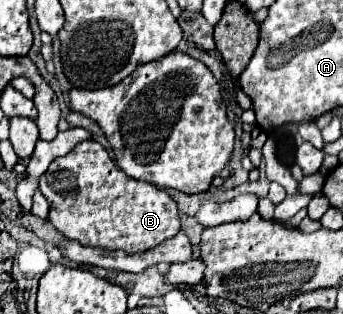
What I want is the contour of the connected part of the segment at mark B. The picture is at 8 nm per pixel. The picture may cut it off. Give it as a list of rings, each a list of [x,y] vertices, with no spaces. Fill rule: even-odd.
[[[92,140],[92,142],[80,142],[80,144],[76,144],[76,148],[74,148],[74,150],[72,150],[72,152],[68,152],[68,154],[66,154],[66,156],[62,156],[62,158],[58,158],[58,160],[56,160],[56,162],[54,162],[54,168],[52,168],[52,170],[48,170],[48,180],[46,180],[46,174],[44,174],[44,176],[42,176],[42,180],[40,180],[40,192],[42,192],[42,194],[44,194],[44,198],[46,198],[46,200],[48,200],[48,202],[50,202],[50,214],[48,214],[48,220],[50,220],[50,222],[52,222],[52,224],[54,224],[54,228],[56,228],[56,230],[58,230],[58,232],[60,232],[60,234],[62,234],[62,236],[66,236],[66,238],[70,238],[70,240],[76,240],[76,242],[80,242],[80,244],[82,244],[82,246],[94,246],[94,248],[102,248],[102,250],[124,250],[124,252],[126,252],[126,254],[140,254],[140,252],[146,252],[146,250],[150,250],[150,248],[154,248],[154,246],[158,246],[158,244],[162,244],[162,242],[164,242],[164,240],[168,240],[168,238],[172,238],[172,236],[176,236],[176,234],[178,234],[178,232],[180,232],[180,218],[178,218],[178,206],[176,206],[176,202],[174,202],[174,198],[172,198],[172,196],[170,196],[170,194],[168,194],[168,192],[166,192],[166,190],[160,190],[160,188],[156,188],[156,186],[154,186],[154,184],[146,184],[146,182],[142,182],[142,180],[134,180],[134,178],[130,178],[130,176],[128,176],[128,174],[126,174],[126,172],[122,172],[122,170],[120,170],[120,168],[118,168],[118,166],[116,166],[116,164],[114,164],[114,160],[112,160],[112,158],[110,158],[110,156],[108,156],[108,152],[106,152],[106,150],[104,150],[104,146],[100,146],[100,144],[98,144],[98,142],[96,142],[96,140]],[[52,172],[54,172],[54,174],[58,174],[58,178],[60,178],[60,182],[48,182],[48,180],[50,180],[50,174],[52,174]]]

